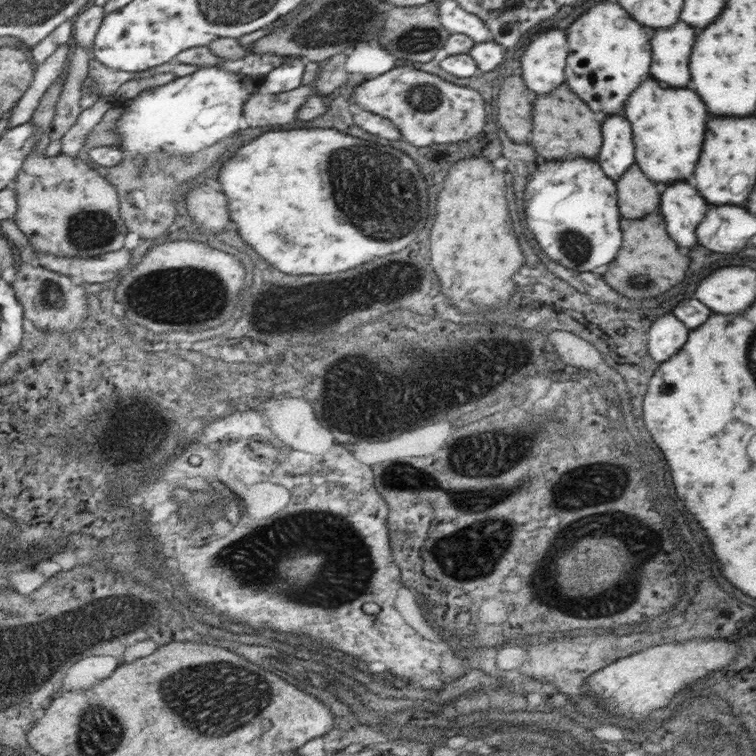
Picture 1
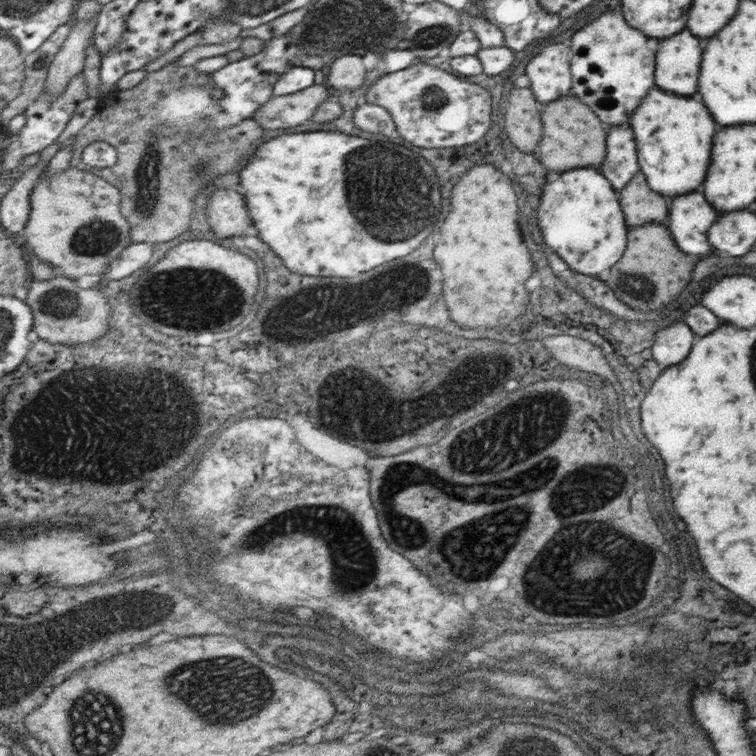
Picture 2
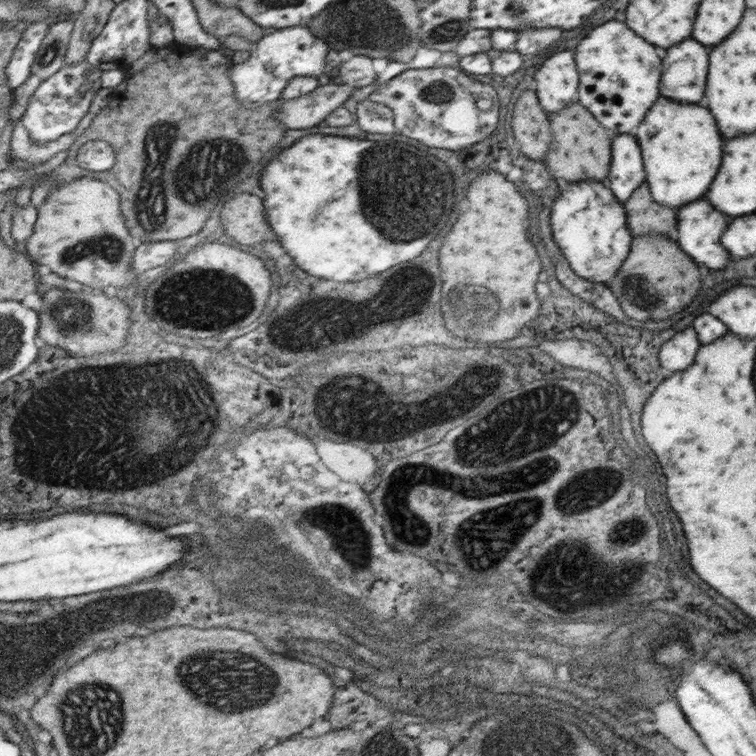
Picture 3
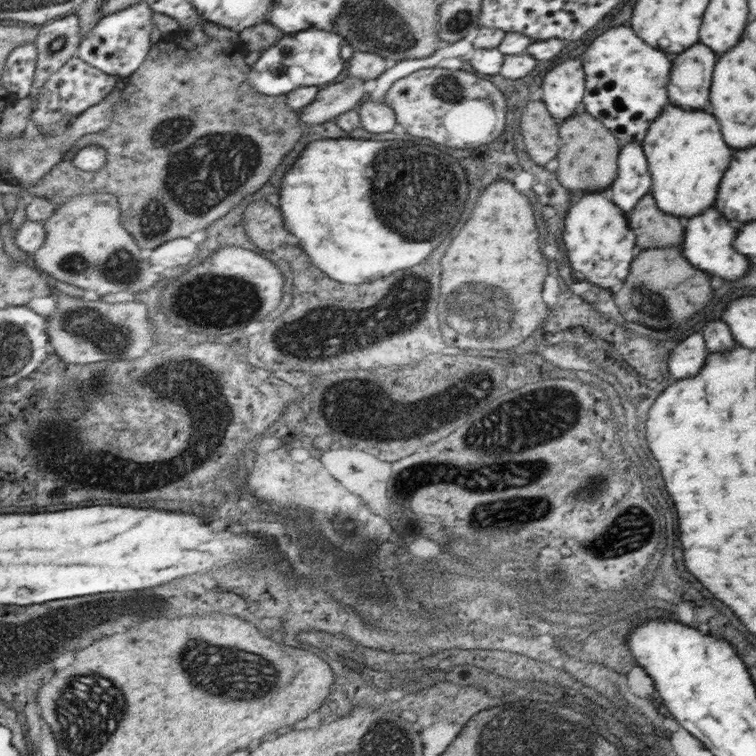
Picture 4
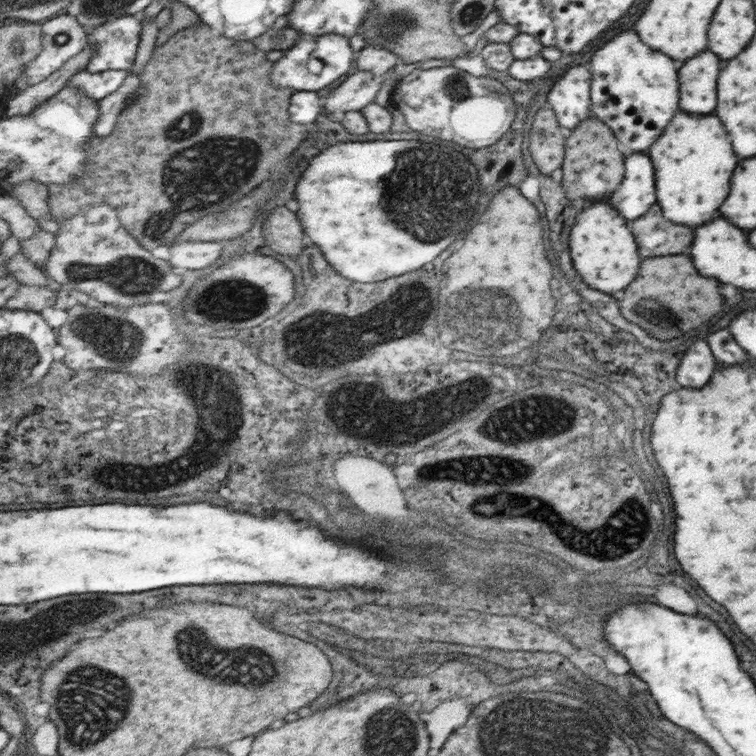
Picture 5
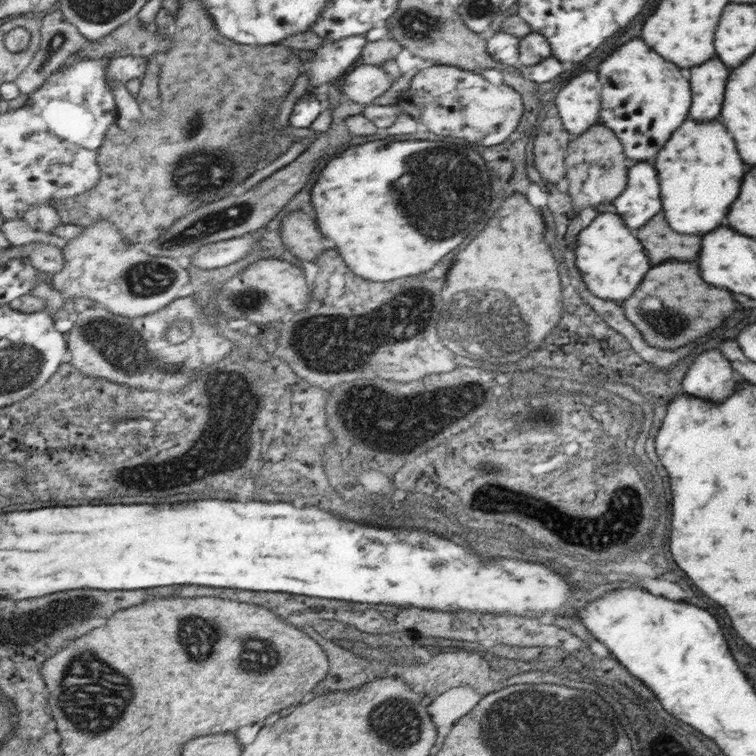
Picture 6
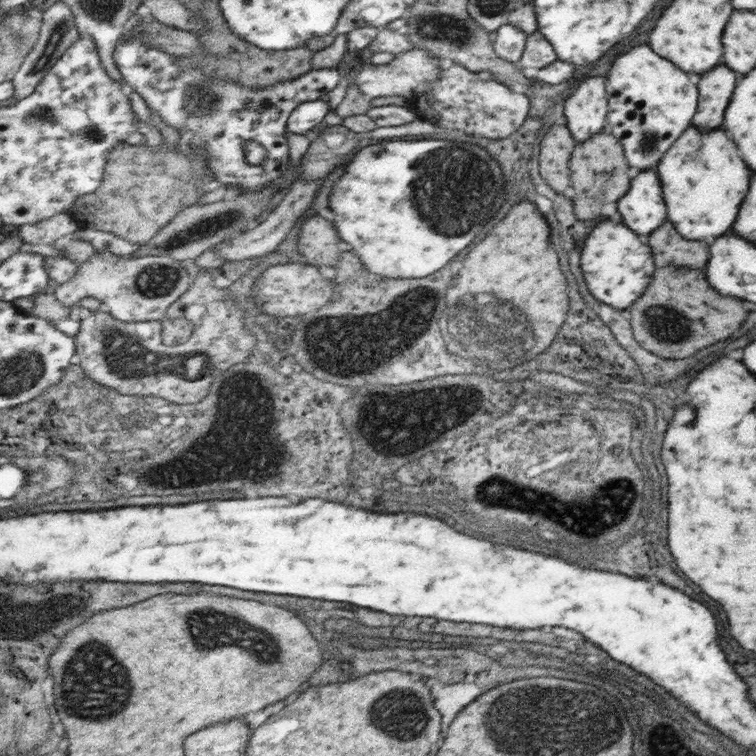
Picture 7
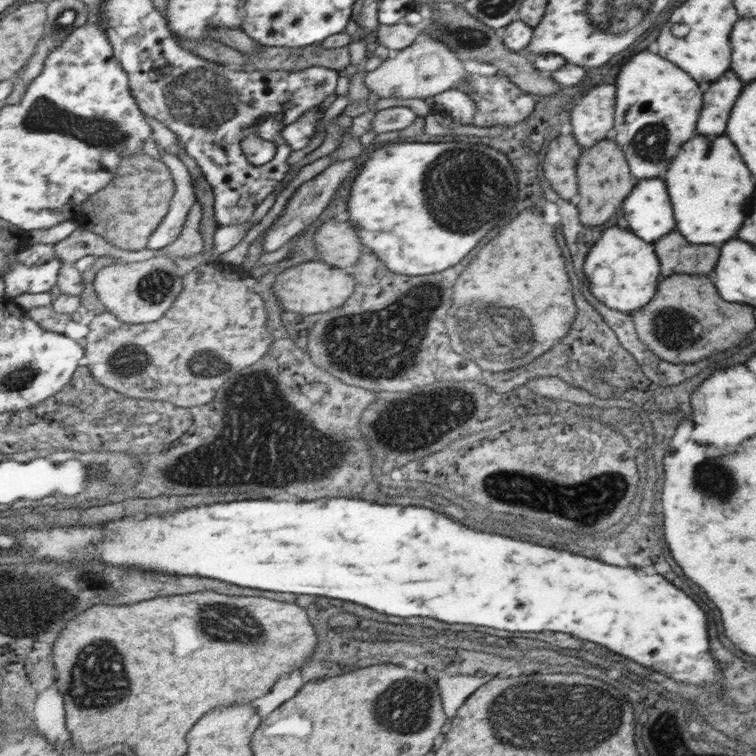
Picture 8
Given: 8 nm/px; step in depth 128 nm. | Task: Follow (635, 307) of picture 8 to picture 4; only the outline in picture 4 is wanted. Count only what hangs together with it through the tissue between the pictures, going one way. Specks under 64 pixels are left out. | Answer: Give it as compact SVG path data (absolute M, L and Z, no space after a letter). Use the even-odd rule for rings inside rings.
M628 142L623 144L621 156L618 156L618 184L612 184L610 192L614 196L614 204L618 204L624 212L632 212L638 200L650 192L652 178L648 172L648 160L641 144ZM586 194L572 204L566 216L564 242L572 260L572 268L582 272L584 280L600 288L616 290L616 284L622 284L630 274L636 246L634 232L628 228L624 212L602 194Z

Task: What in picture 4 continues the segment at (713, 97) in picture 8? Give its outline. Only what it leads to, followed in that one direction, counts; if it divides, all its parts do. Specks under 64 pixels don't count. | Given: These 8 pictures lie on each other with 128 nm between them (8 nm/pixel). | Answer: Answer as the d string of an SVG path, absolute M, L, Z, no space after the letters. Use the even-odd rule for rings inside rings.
M698 44L690 52L682 52L674 58L674 84L669 81L668 91L672 104L677 107L706 108L710 102L710 84L716 64L716 54Z

